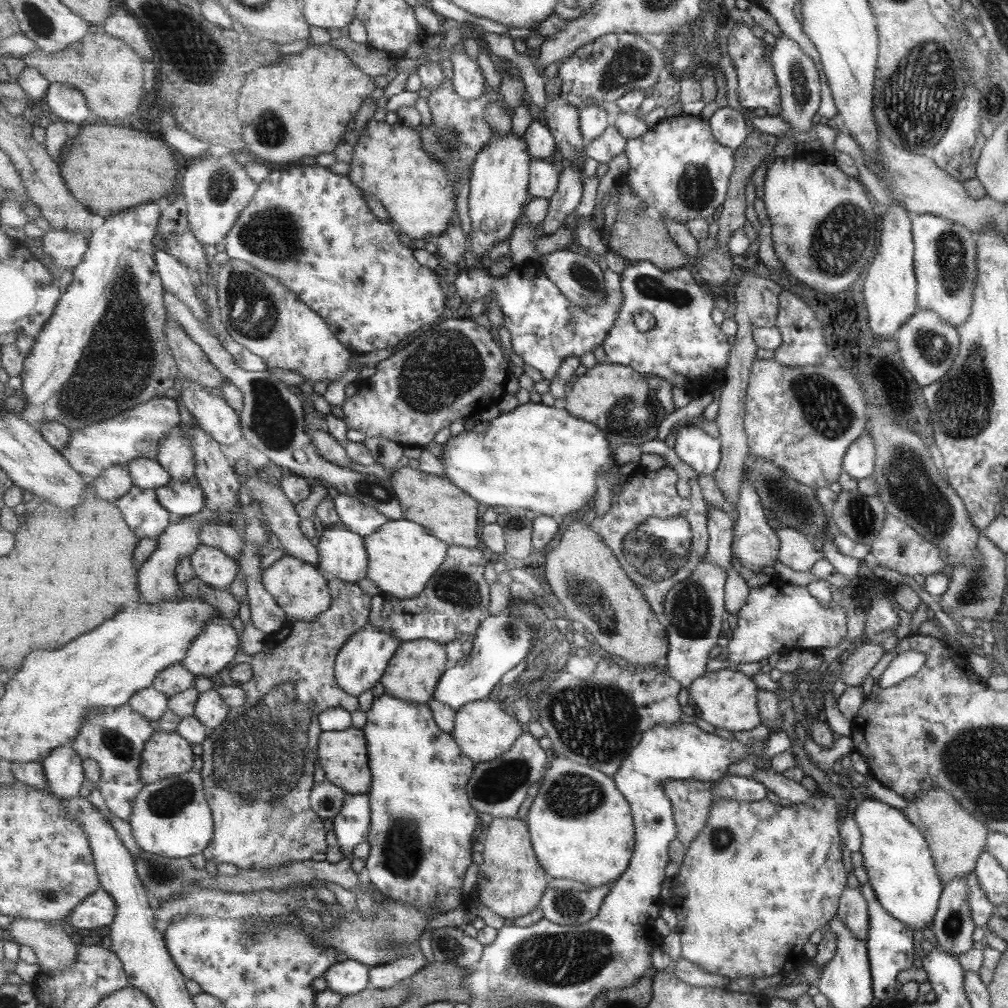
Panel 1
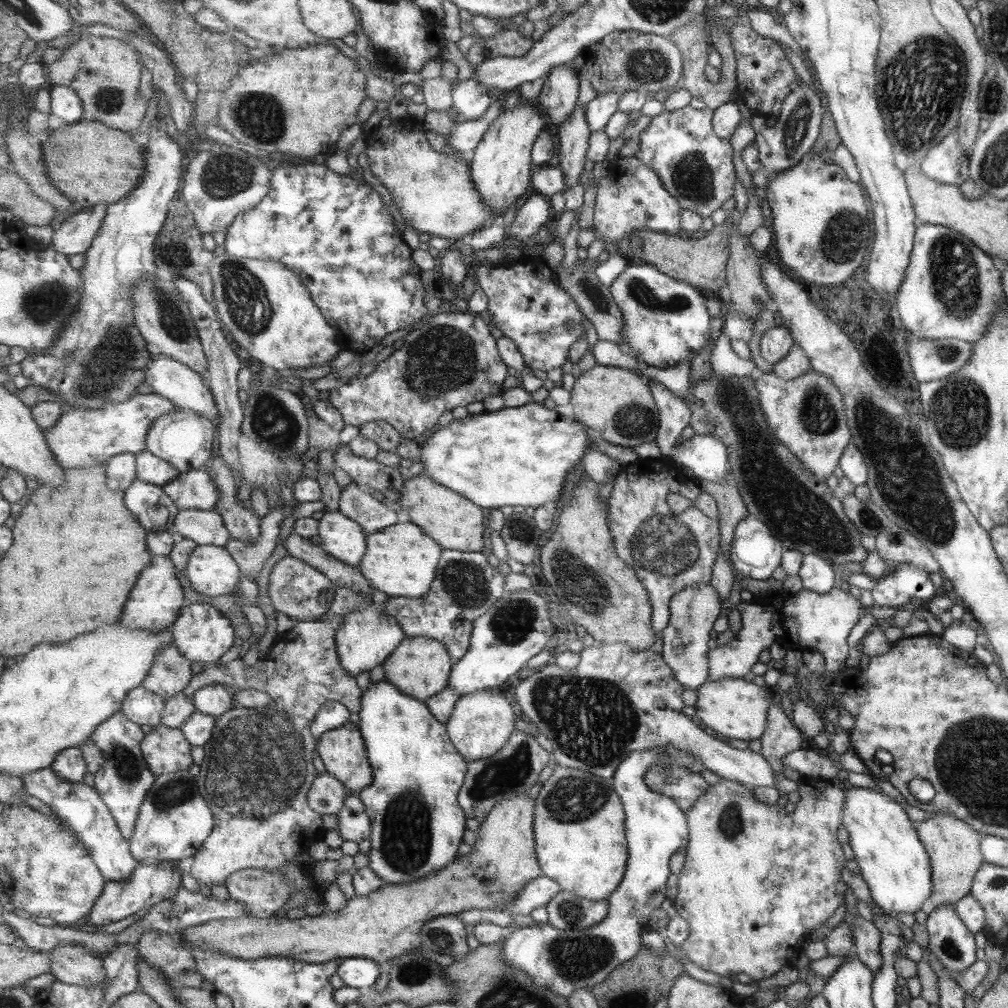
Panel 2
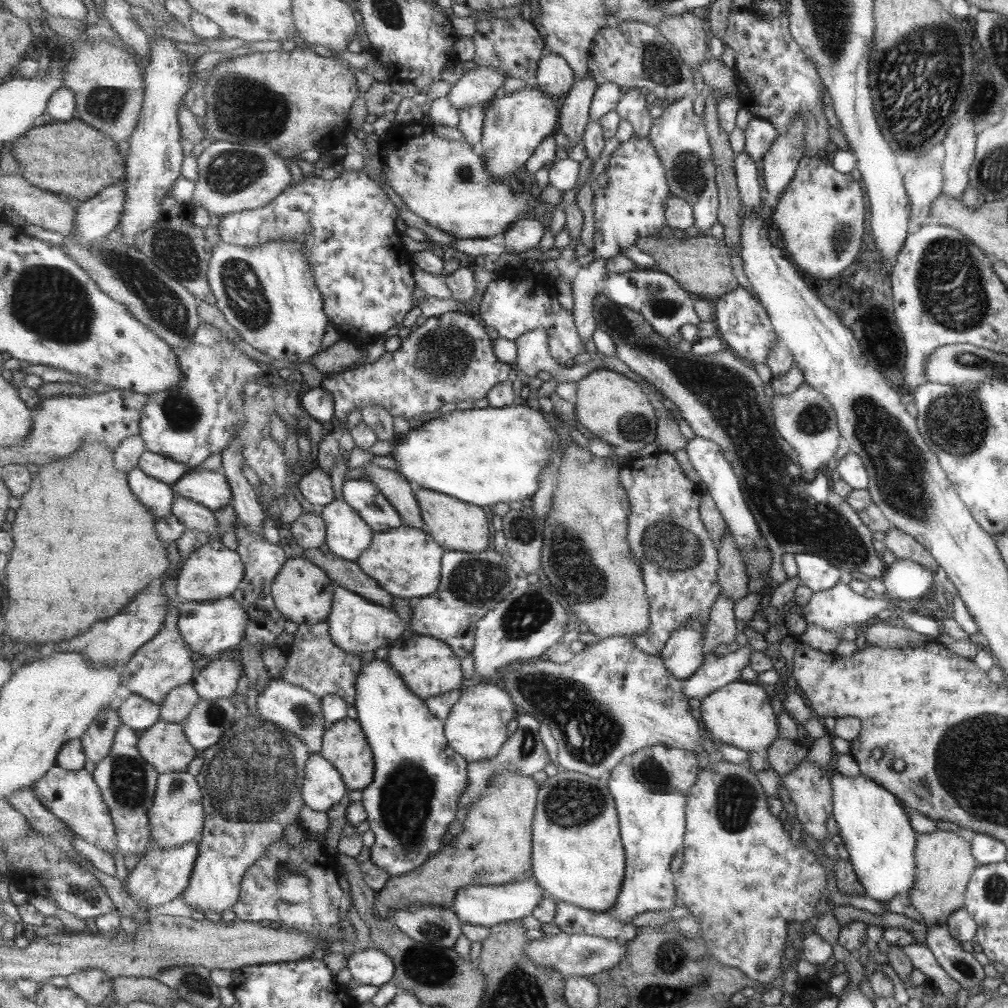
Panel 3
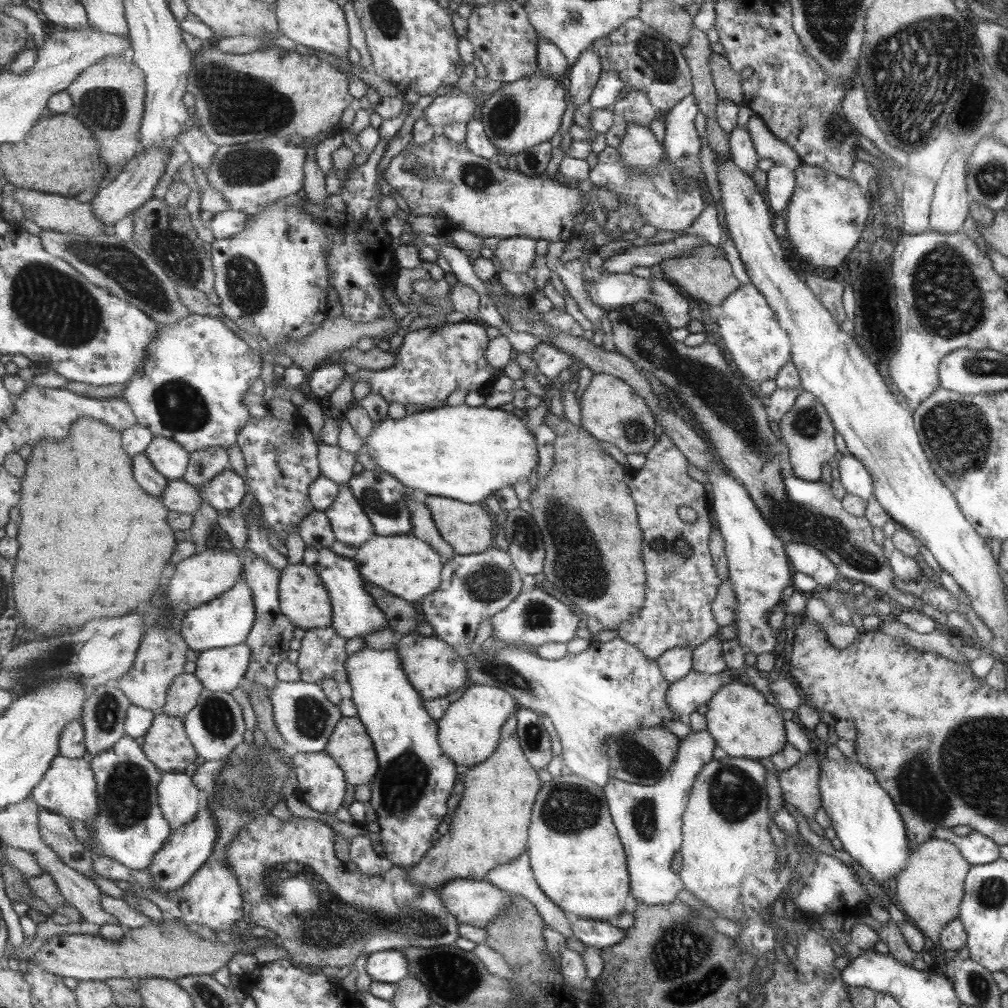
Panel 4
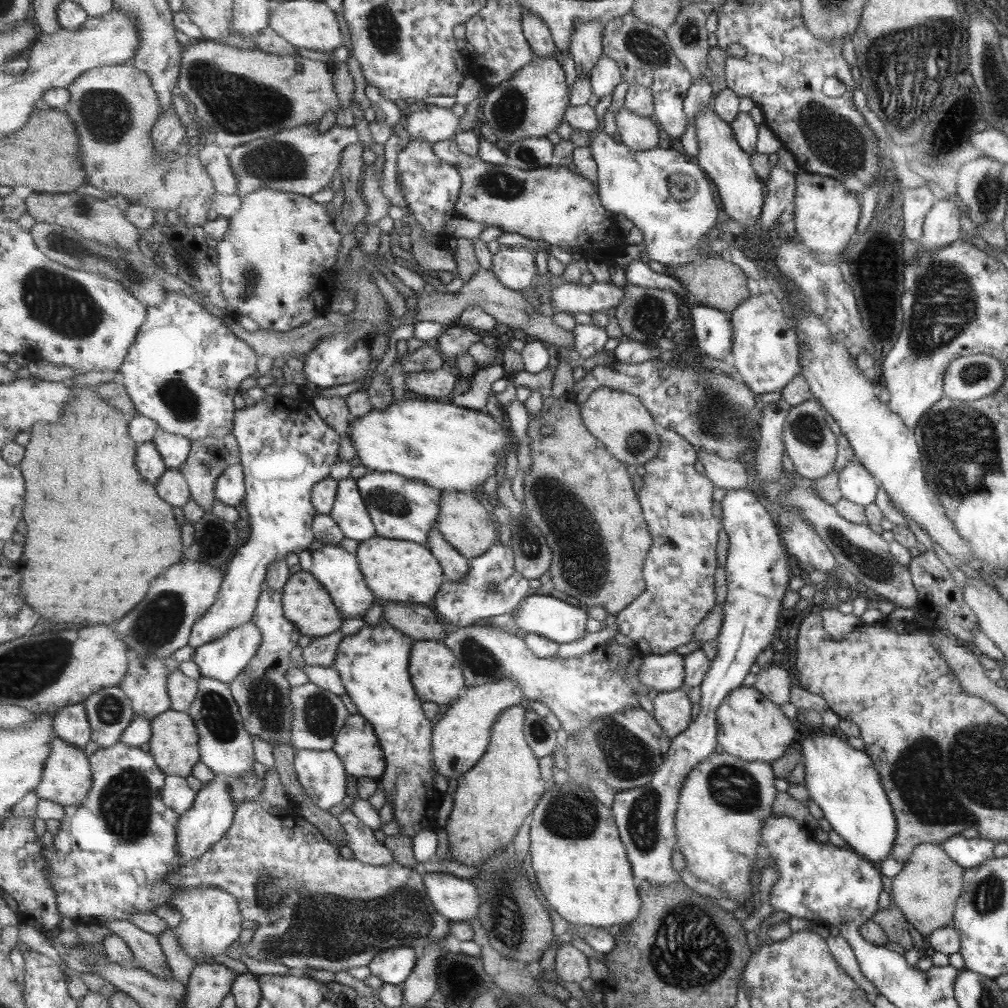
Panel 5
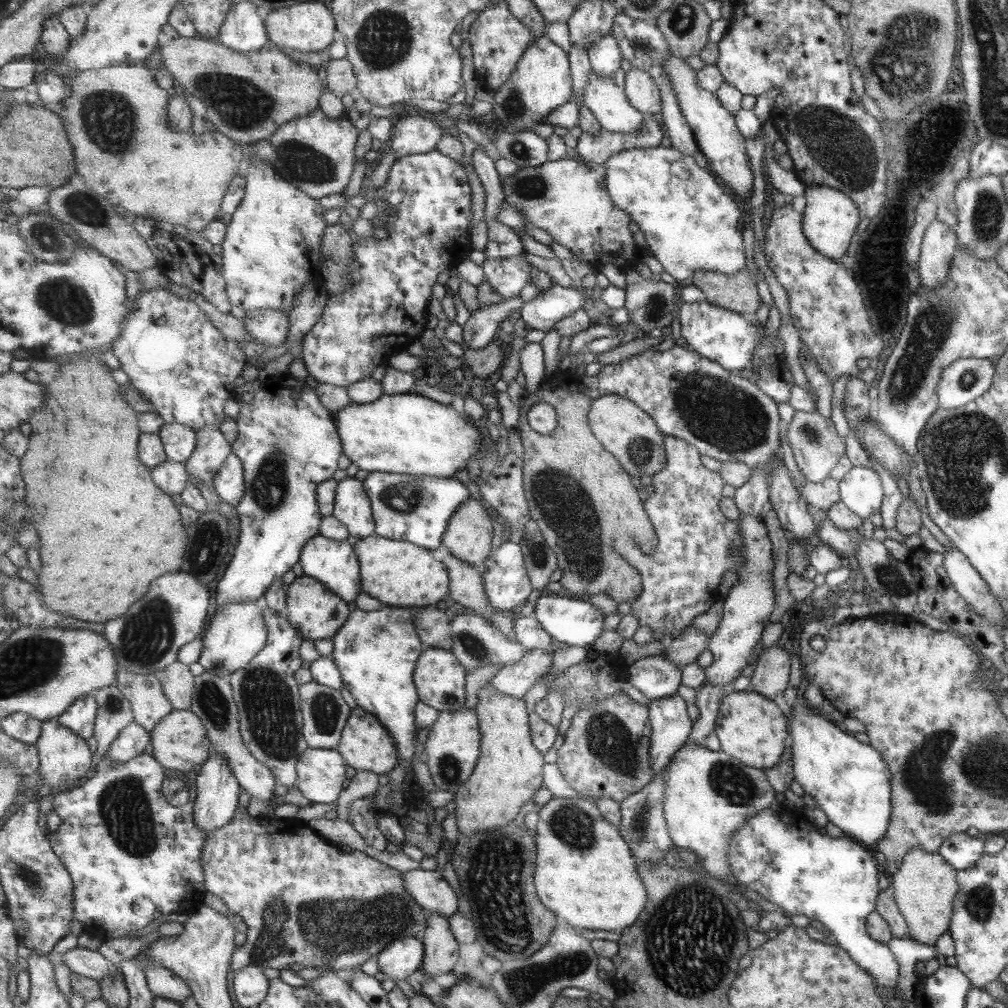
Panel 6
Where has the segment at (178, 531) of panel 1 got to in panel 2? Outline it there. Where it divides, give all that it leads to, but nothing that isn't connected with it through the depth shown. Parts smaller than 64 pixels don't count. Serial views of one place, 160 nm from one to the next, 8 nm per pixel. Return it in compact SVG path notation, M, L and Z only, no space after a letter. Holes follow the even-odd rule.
M161 555L152 558L152 563L141 574L141 580L137 582L137 588L133 590L129 604L125 608L123 624L134 629L151 629L152 631L165 631L173 627L186 607L185 590L177 578L176 564L169 555Z

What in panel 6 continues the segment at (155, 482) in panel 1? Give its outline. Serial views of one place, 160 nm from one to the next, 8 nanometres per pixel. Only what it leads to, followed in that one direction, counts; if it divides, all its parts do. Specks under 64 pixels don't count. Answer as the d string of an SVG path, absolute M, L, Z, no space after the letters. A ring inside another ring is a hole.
M175 422L165 423L160 430L164 448L169 461L187 463L197 448L198 436L195 430Z

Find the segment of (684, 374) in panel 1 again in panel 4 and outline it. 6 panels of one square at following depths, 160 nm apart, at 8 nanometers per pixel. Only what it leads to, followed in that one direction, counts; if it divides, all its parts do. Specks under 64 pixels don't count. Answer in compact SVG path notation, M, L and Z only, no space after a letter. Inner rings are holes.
M635 272L629 274L602 273L589 284L588 292L593 302L601 306L606 312L640 302L650 302L661 311L661 315L667 321L669 329L687 329L689 322L691 322L691 316L689 316L691 304L689 304L689 300L677 290L676 284L668 281L663 275L645 278Z

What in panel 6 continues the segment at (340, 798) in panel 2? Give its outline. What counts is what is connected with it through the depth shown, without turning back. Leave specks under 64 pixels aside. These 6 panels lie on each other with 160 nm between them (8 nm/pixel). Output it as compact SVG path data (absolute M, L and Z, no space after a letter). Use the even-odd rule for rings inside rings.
M309 747L297 763L296 786L312 803L337 803L345 790L347 765L348 761L338 749Z

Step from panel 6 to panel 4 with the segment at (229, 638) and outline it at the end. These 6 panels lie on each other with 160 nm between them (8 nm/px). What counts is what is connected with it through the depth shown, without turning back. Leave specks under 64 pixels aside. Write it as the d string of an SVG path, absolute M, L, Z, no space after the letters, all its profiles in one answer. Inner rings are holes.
M245 642L237 646L201 651L196 675L205 688L213 692L233 692L243 686L252 659L252 648Z

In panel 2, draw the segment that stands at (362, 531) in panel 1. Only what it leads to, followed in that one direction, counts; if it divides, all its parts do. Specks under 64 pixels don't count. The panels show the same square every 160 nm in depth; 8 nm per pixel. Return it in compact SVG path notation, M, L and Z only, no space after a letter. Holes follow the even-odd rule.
M355 482L343 488L340 511L357 521L368 534L381 532L399 522L397 510Z

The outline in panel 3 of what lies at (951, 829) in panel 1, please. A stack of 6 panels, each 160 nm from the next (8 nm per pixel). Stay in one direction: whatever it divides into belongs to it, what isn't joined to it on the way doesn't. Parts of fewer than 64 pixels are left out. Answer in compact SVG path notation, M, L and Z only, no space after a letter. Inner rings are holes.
M935 830L935 832L923 834L916 841L915 848L916 862L916 882L914 888L909 892L909 900L912 908L922 916L919 924L923 924L926 929L946 925L948 916L957 909L964 906L964 896L967 894L967 886L972 873L978 863L972 856L972 847L969 842L965 842L957 832L949 830Z

